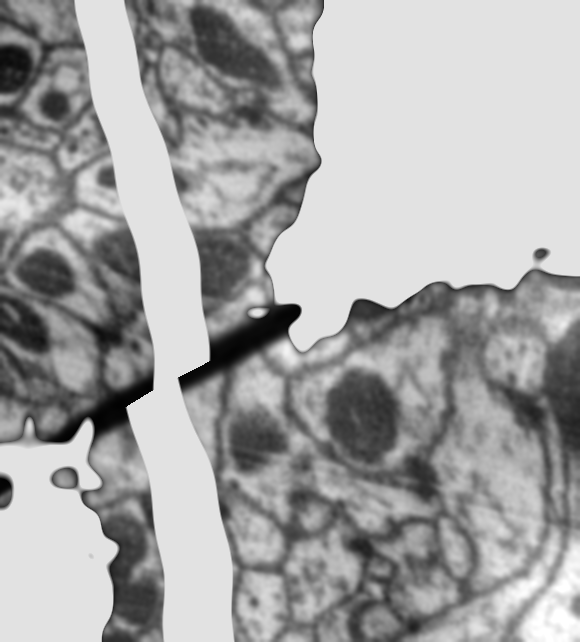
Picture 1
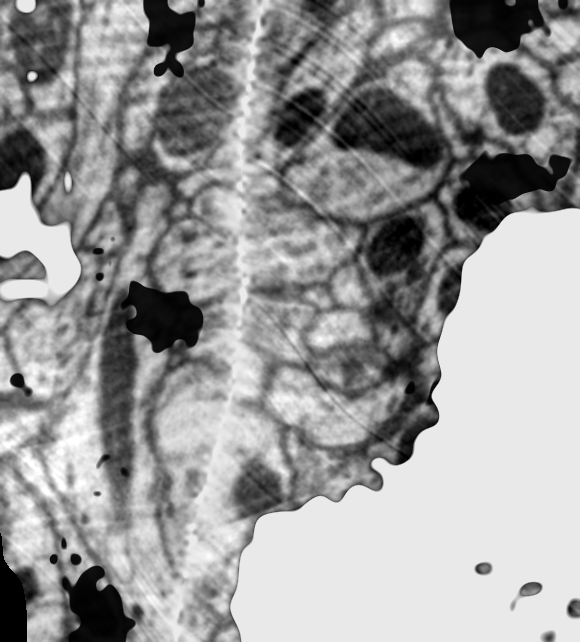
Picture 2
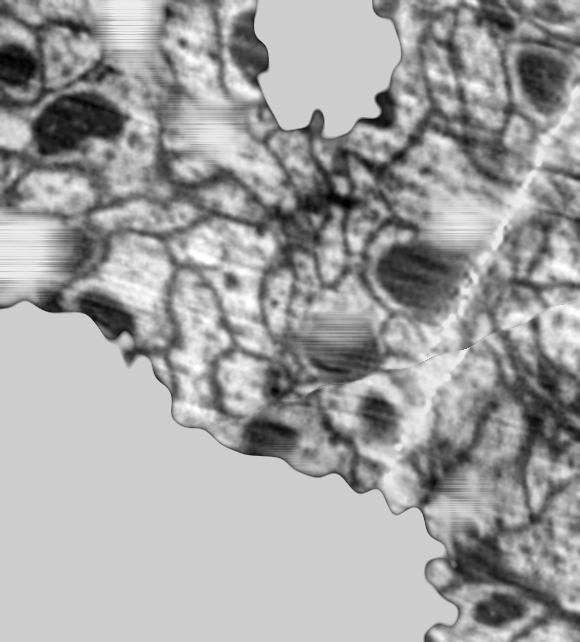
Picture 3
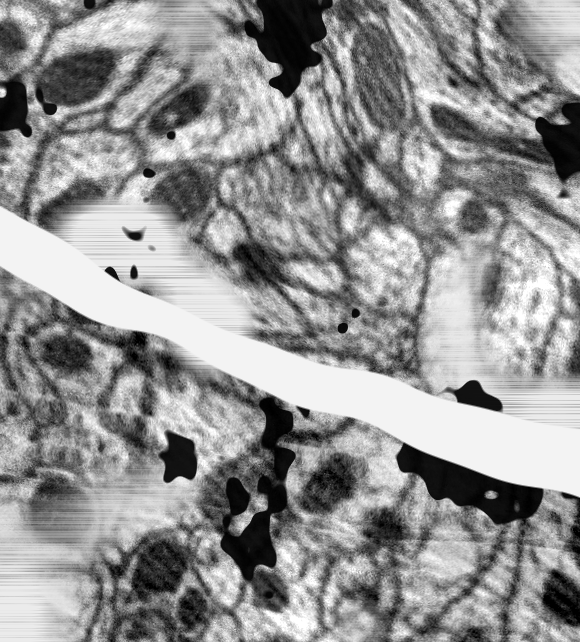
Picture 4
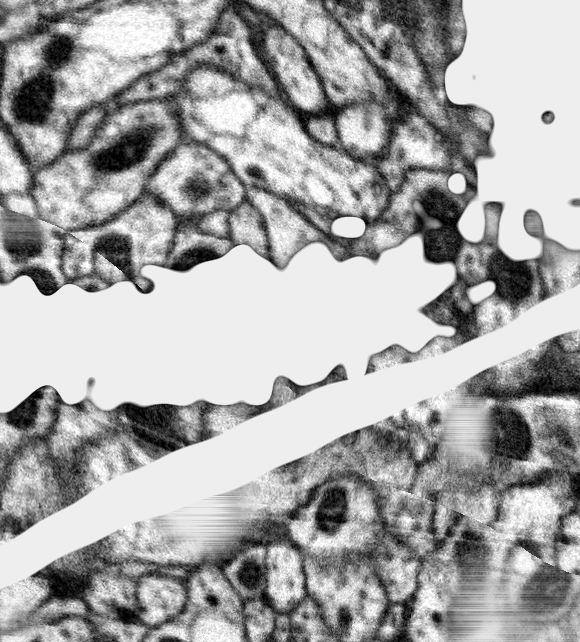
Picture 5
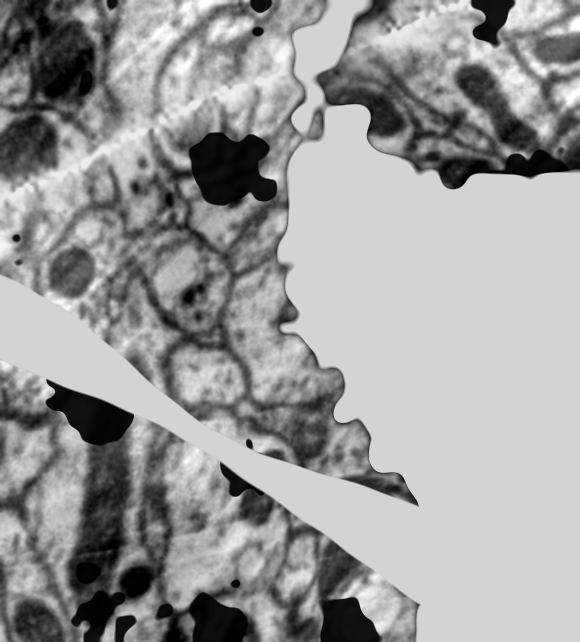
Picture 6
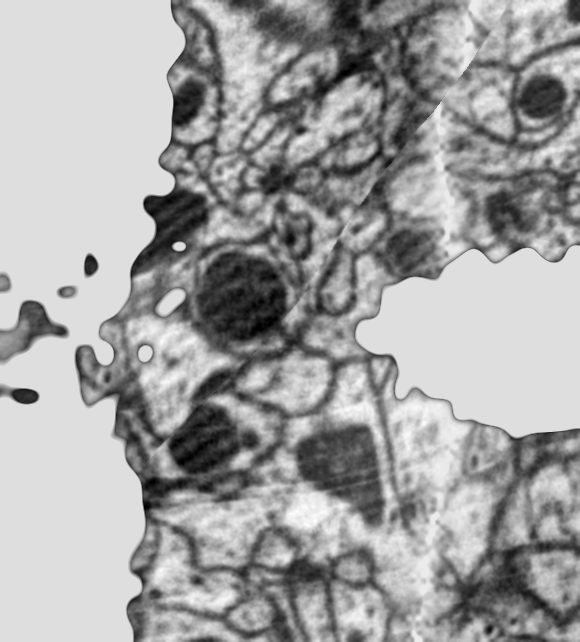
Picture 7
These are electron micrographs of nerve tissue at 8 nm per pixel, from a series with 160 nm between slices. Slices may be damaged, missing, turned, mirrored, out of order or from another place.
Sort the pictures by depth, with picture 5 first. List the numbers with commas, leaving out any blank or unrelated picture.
5, 6, 2, 4, 1, 7, 3

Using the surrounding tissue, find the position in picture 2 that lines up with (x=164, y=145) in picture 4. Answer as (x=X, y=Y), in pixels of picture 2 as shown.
(x=440, y=187)

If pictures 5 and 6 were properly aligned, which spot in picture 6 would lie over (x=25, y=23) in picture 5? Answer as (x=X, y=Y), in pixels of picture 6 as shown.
(x=503, y=58)

